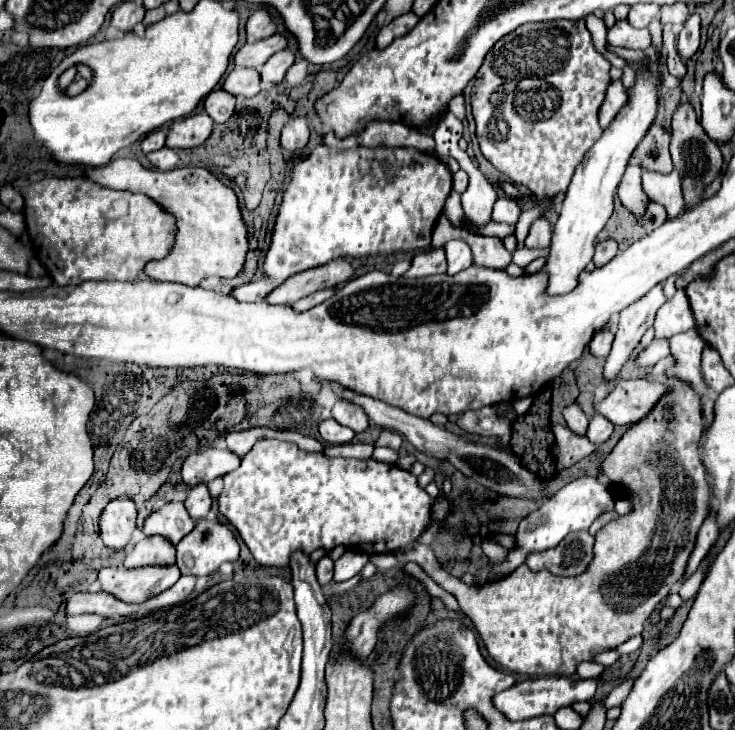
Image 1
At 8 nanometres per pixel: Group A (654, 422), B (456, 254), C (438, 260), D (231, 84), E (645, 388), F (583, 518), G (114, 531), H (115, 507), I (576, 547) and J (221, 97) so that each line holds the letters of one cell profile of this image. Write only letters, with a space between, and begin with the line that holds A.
A
B
C
D
E
F
G H
I
J

